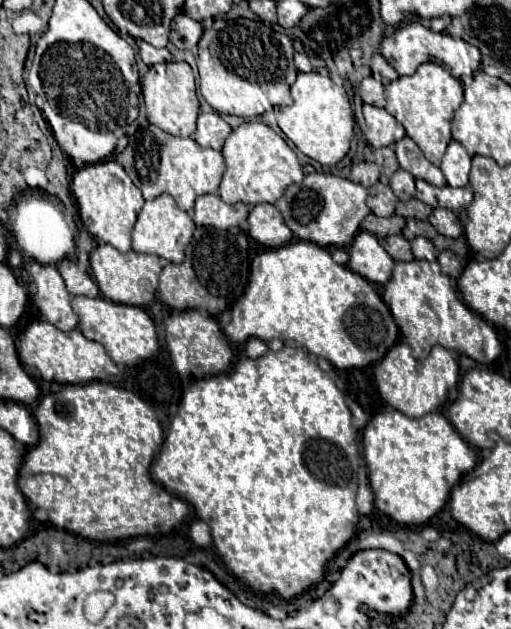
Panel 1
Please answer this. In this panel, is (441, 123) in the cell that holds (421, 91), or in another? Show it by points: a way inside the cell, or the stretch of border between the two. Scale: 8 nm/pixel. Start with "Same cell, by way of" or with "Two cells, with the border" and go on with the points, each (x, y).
Same cell, by way of (421, 111)

